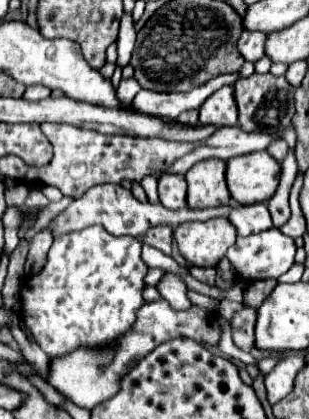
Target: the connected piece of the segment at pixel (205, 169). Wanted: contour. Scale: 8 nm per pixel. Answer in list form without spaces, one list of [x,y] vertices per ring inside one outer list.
[[[206,159],[196,163],[188,173],[188,207],[206,209],[220,207],[232,201],[226,187],[226,161]]]

